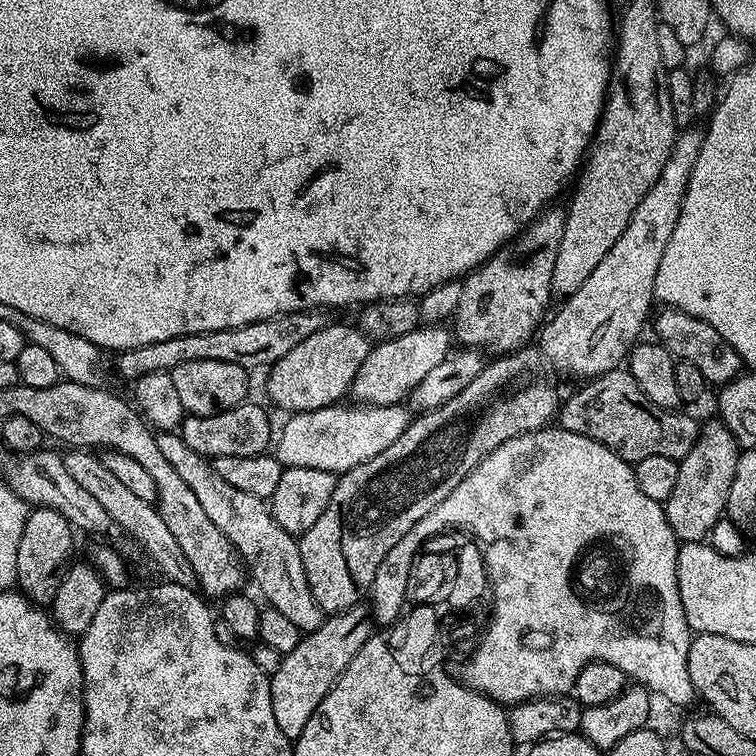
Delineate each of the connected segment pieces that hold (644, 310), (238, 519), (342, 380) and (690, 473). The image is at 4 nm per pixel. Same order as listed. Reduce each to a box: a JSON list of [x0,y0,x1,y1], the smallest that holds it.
[[538,126,705,378],[156,433,326,634],[267,322,370,413],[663,418,741,544]]

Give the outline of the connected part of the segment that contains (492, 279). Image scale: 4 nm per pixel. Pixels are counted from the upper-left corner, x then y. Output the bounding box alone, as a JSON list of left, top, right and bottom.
[454,211,565,354]

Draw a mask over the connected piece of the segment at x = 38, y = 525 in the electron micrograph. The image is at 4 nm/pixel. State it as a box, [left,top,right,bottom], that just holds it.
[16,507,73,605]

